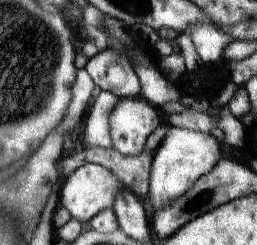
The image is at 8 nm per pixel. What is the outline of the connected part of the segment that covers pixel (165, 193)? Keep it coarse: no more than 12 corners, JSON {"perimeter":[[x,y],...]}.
{"perimeter":[[170,126],[155,149],[148,200],[183,196],[220,162],[206,132]]}

